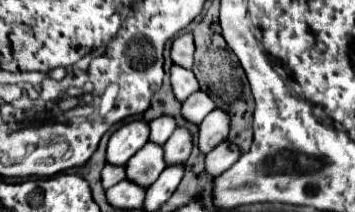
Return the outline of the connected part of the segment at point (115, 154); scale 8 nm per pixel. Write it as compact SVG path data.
M133 120L123 124L111 138L107 146L107 162L113 166L125 166L127 160L141 150L149 140L149 124L143 120Z

